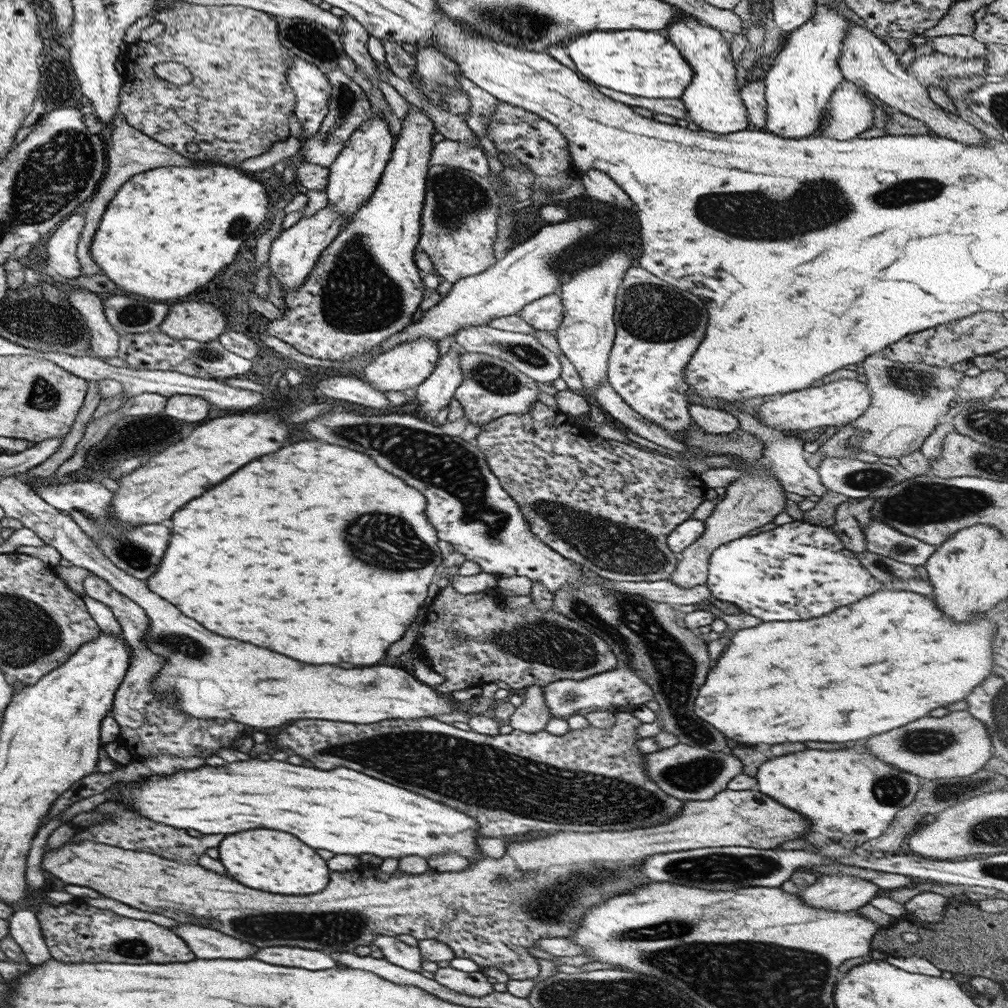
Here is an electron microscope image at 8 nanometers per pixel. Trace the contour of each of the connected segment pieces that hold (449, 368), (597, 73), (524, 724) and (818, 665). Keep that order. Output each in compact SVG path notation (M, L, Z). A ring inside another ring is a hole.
M449 346L445 355L437 358L433 372L414 389L417 403L427 417L433 418L437 412L448 408L461 377L459 351Z
M591 30L565 43L565 53L593 85L643 98L681 98L693 70L675 46L651 30Z
M527 686L519 690L523 702L515 708L507 723L513 730L521 730L527 734L535 734L545 728L550 719L549 710L543 702L541 686Z
M885 588L865 596L865 600L857 600L851 606L841 606L821 618L811 620L795 620L795 622L761 622L755 628L737 630L731 638L731 646L723 650L715 666L707 672L705 682L699 688L699 694L695 698L695 714L707 720L711 726L715 726L725 738L743 744L743 746L757 746L757 744L781 744L781 742L849 742L881 734L893 728L899 728L907 722L913 722L921 716L925 716L929 710L947 706L951 702L963 700L973 686L977 686L989 672L991 666L991 636L993 636L993 624L989 624L985 618L973 616L975 620L957 626L949 622L939 610L933 606L933 598L917 594L911 591L887 590Z

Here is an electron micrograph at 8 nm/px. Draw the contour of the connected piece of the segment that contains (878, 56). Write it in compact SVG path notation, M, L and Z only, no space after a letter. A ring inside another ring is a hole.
M847 20L847 31L841 40L841 49L838 54L837 66L842 77L855 84L886 109L890 107L895 112L902 112L906 116L920 120L929 132L941 138L949 138L967 146L981 146L985 142L985 135L979 130L963 121L957 114L947 112L931 102L924 82L905 73L896 55L889 50L878 35L869 29Z

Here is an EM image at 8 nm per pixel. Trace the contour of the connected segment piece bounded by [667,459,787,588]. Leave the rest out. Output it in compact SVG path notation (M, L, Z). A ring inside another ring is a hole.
M757 459L755 461L743 460L742 464L736 467L739 476L725 486L724 497L718 498L714 503L713 510L703 522L704 532L678 554L675 569L667 578L671 584L679 588L704 585L708 575L709 557L713 550L726 542L747 536L747 533L753 529L771 523L778 513L784 511L787 499L784 495L785 490L777 484L773 476L757 470L760 464L764 463Z

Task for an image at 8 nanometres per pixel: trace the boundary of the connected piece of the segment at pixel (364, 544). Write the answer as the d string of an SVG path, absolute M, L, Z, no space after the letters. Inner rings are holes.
M315 440L295 442L277 452L263 454L247 462L237 472L233 472L231 476L215 484L211 490L203 492L201 496L193 498L183 508L179 508L171 516L171 536L169 536L167 550L161 558L165 564L161 562L145 583L157 596L167 600L169 604L173 602L173 606L181 614L185 614L187 618L193 618L205 630L217 636L249 642L253 646L261 646L277 654L285 654L305 664L349 662L355 666L373 666L385 656L385 650L389 648L389 644L397 642L407 632L407 628L414 624L417 610L423 607L432 595L433 574L435 574L435 568L441 564L443 556L436 545L437 531L426 520L427 516L423 510L425 505L425 498L421 492L411 490L411 486L399 482L399 478L385 474L363 454L343 450L339 446L329 446L325 442L315 442Z

